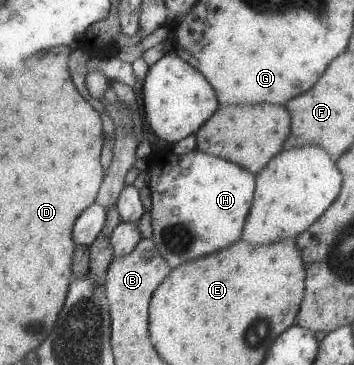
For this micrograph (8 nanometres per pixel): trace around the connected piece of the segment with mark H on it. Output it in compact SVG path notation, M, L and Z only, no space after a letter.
M196 148L184 155L175 155L175 158L171 156L161 161L149 182L151 240L171 269L187 260L193 260L195 256L229 246L239 238L243 220L247 216L247 208L252 203L253 182L253 176L245 168L239 168L232 162L202 153Z

